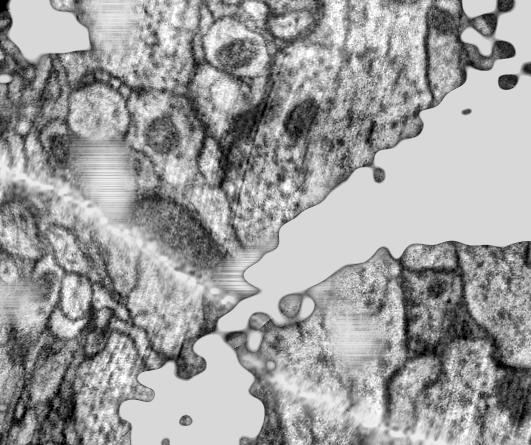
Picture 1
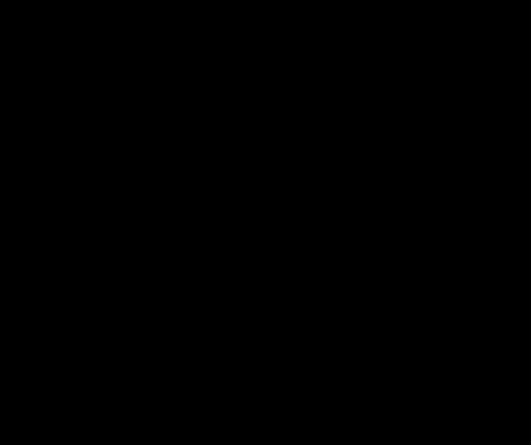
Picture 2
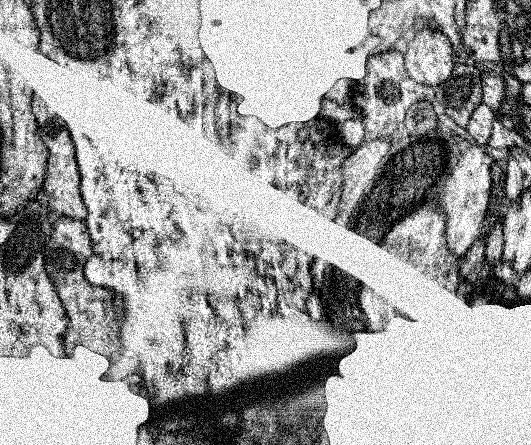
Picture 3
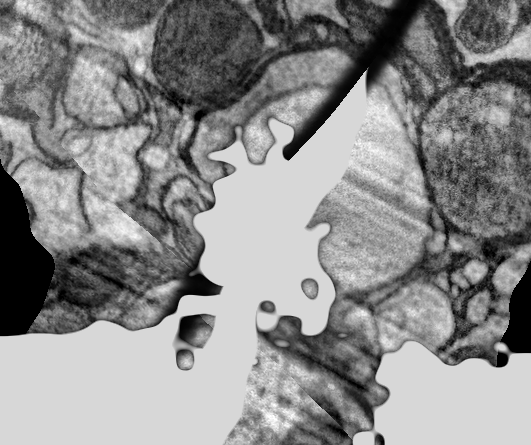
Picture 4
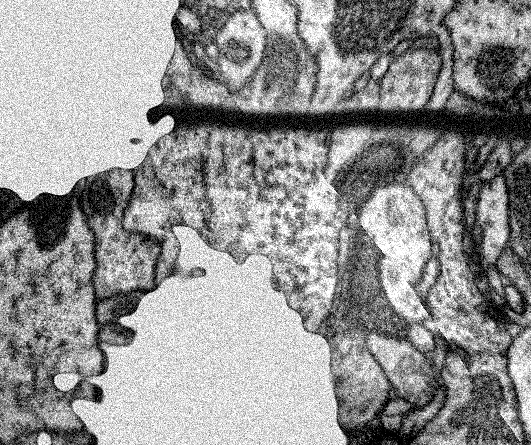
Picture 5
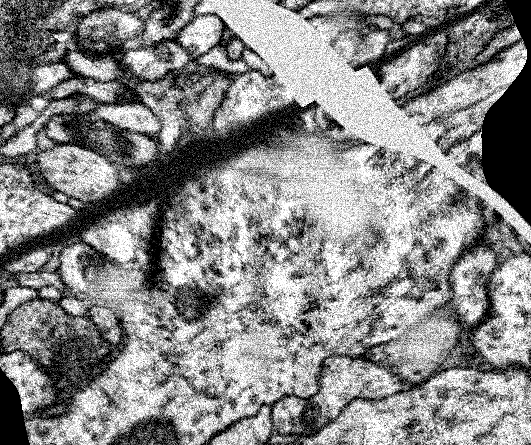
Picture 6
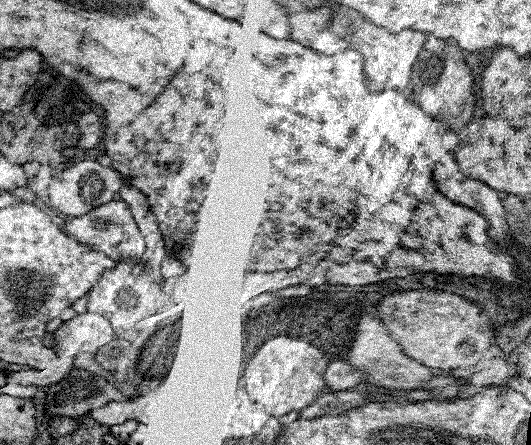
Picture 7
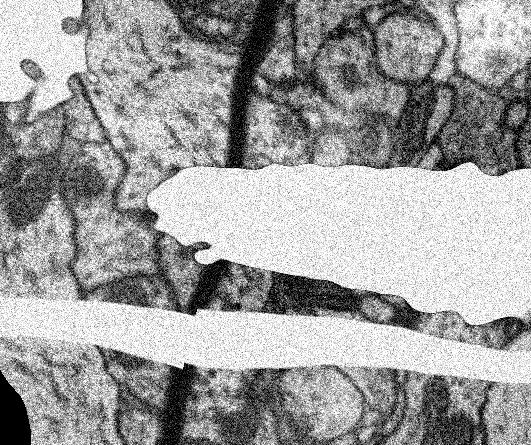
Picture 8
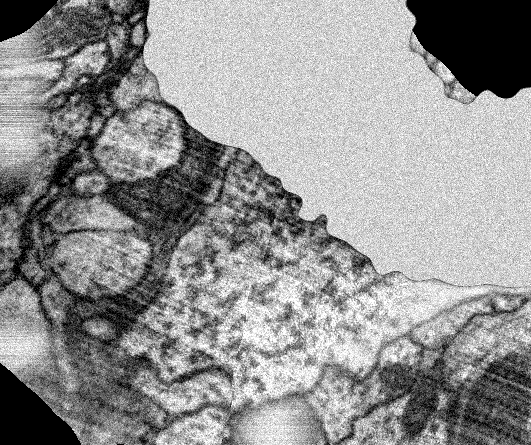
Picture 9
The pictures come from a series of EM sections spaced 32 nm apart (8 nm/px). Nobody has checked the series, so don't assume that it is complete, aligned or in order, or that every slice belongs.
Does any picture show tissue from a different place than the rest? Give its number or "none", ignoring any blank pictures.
4

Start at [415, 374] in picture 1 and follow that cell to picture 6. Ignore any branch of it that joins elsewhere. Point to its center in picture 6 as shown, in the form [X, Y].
[471, 299]

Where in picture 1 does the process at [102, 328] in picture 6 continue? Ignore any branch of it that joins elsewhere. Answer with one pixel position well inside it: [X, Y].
[292, 26]

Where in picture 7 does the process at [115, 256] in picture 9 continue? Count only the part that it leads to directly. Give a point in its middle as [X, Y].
[448, 331]

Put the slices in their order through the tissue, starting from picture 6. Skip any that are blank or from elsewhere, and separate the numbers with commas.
6, 1, 3, 7, 9, 8, 5

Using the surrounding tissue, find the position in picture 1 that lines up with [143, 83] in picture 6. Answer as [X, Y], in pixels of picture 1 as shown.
[73, 221]

